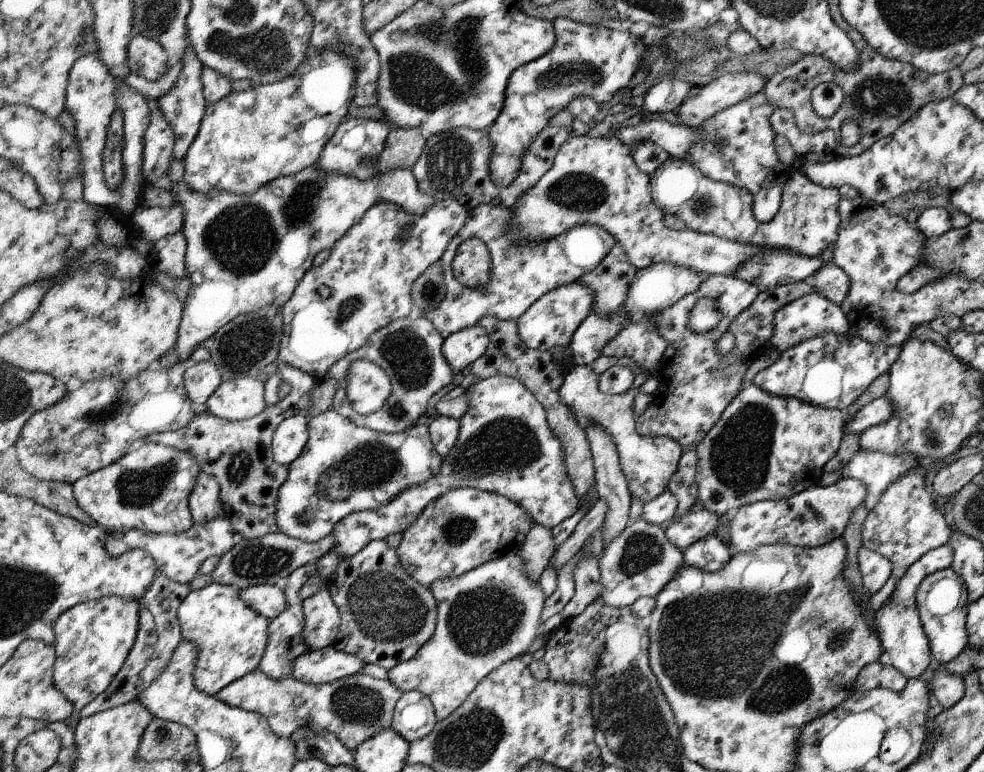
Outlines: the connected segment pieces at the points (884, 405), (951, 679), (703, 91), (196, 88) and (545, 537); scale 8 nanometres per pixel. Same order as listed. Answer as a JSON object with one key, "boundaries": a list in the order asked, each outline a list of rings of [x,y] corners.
{"boundaries":[[[[888,396],[873,400],[855,412],[848,424],[845,424],[844,430],[859,435],[871,426],[887,421],[892,413],[893,404]]],[[[943,666],[936,670],[933,680],[927,684],[927,687],[932,694],[935,709],[954,707],[963,699],[966,692],[963,678],[947,673]]],[[[753,72],[728,73],[698,88],[697,92],[672,114],[672,117],[674,120],[679,118],[680,125],[696,129],[716,113],[762,91],[767,80]]],[[[190,46],[185,57],[185,67],[170,92],[161,96],[159,100],[160,108],[170,121],[177,136],[175,148],[175,158],[179,161],[186,160],[188,153],[199,138],[203,127],[204,117],[207,115],[208,99],[203,83],[204,69],[206,68],[203,60],[198,56],[196,50]]],[[[535,522],[519,551],[529,581],[539,582],[542,572],[549,565],[555,546],[551,530]]]]}

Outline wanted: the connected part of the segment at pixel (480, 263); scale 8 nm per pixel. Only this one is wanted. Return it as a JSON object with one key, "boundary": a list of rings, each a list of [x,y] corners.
{"boundary":[[[468,239],[459,247],[454,275],[471,289],[483,289],[491,281],[491,252],[483,240]]]}

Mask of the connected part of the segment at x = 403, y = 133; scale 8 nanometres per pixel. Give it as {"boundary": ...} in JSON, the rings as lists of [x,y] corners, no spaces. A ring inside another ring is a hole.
{"boundary":[[[393,128],[386,142],[386,150],[378,160],[379,173],[394,169],[411,169],[420,160],[427,146],[420,129]]]}

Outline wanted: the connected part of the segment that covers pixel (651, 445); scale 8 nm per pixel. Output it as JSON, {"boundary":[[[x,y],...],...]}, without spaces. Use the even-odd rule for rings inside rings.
{"boundary":[[[576,365],[565,373],[559,391],[560,400],[571,408],[574,418],[584,429],[584,425],[599,425],[601,429],[611,435],[611,441],[618,451],[621,471],[624,473],[631,500],[640,500],[646,504],[656,499],[668,490],[668,486],[679,468],[682,458],[681,444],[668,437],[645,437],[637,428],[637,419],[633,405],[637,395],[653,396],[659,388],[659,379],[651,374],[646,376],[640,388],[630,387],[626,392],[608,395],[600,392],[599,375],[592,371],[590,365]]]}

